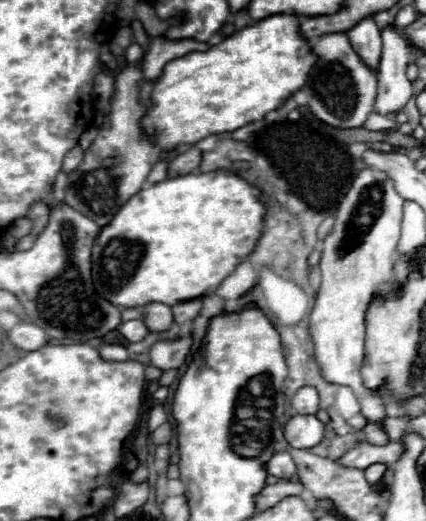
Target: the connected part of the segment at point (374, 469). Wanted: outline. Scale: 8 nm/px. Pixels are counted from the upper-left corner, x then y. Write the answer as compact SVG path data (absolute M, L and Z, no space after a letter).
M378 462L378 464L370 464L370 466L364 470L364 478L366 478L366 482L368 482L376 492L384 492L384 490L386 490L386 486L382 484L382 476L386 474L386 470L388 470L388 466L382 464L382 462Z

